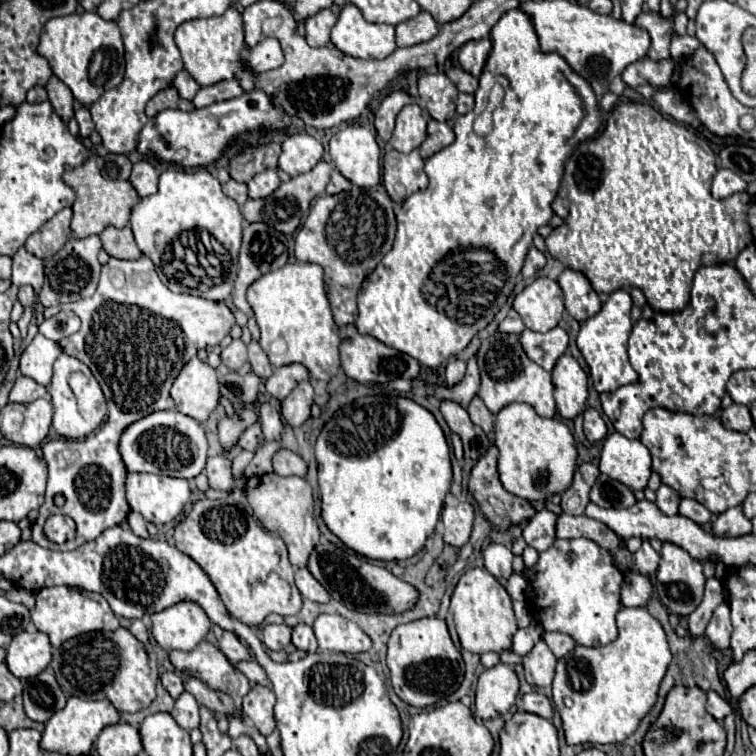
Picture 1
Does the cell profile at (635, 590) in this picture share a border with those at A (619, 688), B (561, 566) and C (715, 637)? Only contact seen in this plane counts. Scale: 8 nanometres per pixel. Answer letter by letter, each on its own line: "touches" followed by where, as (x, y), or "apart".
A: touches (634, 606)
B: touches (620, 590)
C: apart

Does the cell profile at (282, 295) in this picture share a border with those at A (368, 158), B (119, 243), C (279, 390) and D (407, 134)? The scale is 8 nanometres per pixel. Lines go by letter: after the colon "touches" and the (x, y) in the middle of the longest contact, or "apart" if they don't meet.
A: apart
B: apart
C: touches (297, 363)
D: apart

